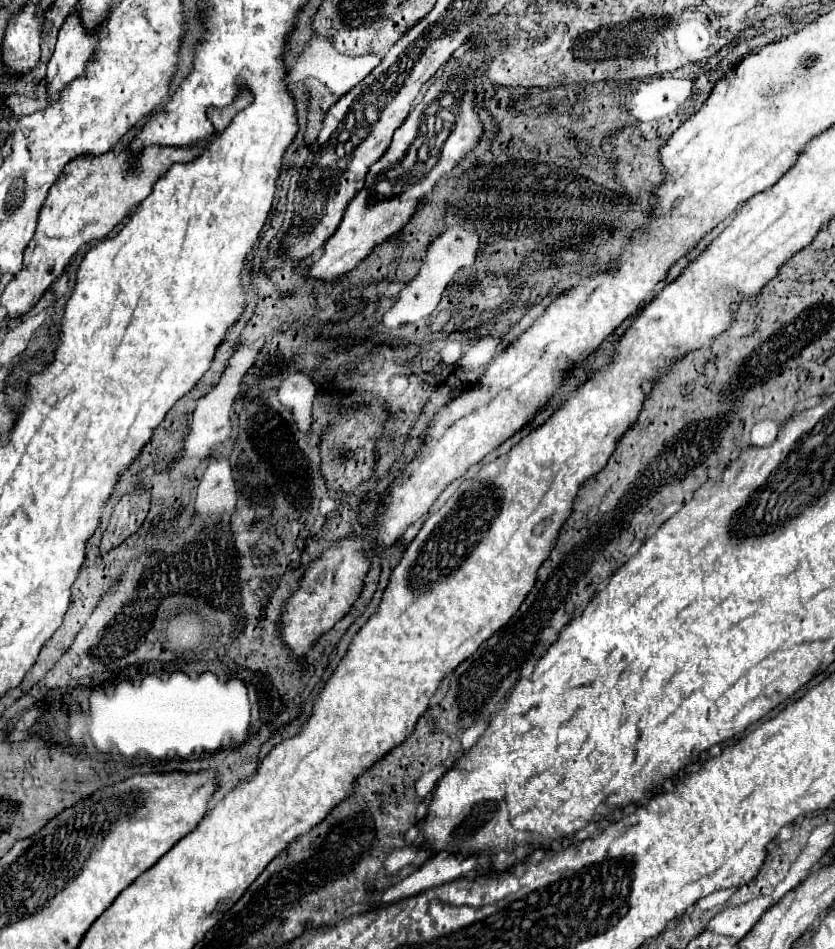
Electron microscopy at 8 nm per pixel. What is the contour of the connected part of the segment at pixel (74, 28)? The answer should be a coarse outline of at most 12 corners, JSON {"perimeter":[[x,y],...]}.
{"perimeter":[[72,10],[48,62],[50,100],[84,72],[100,28]]}

